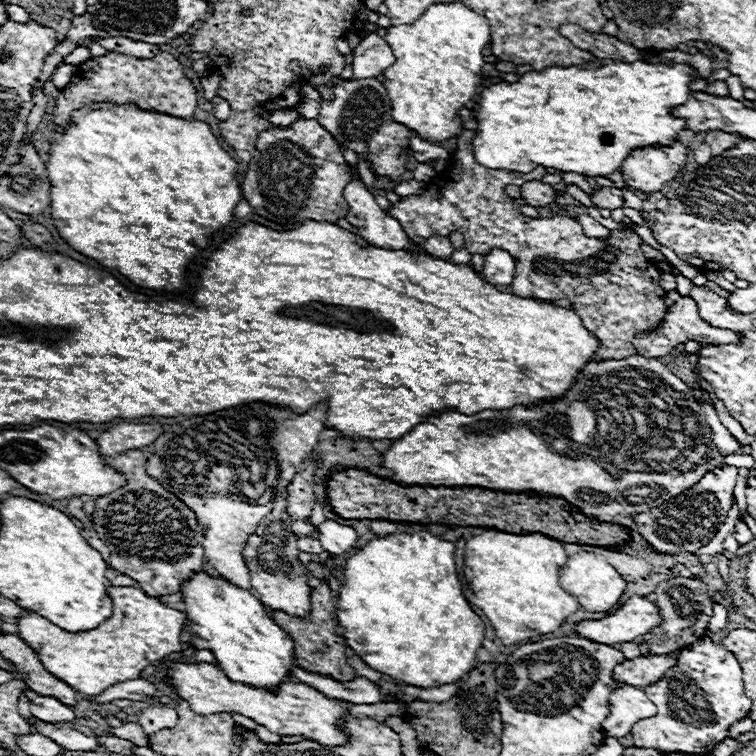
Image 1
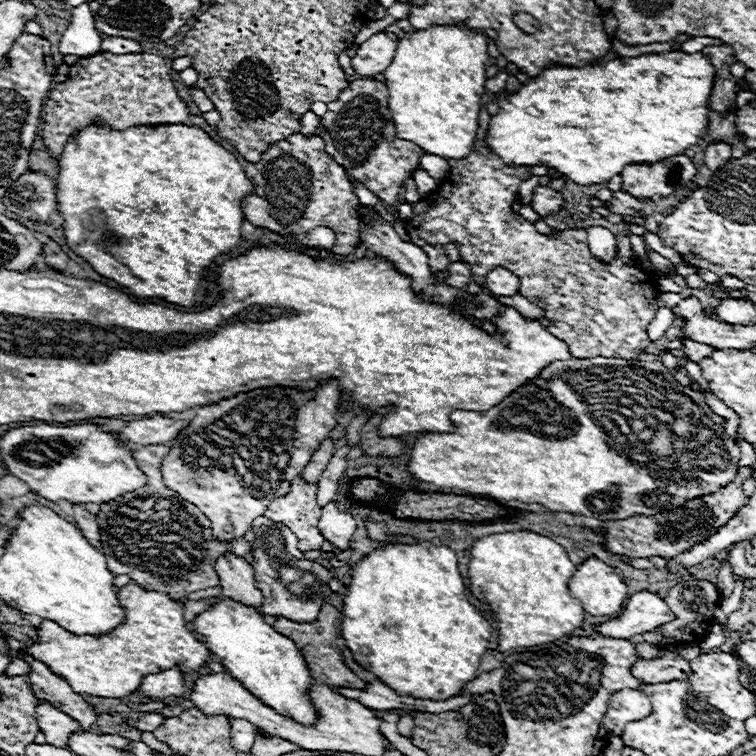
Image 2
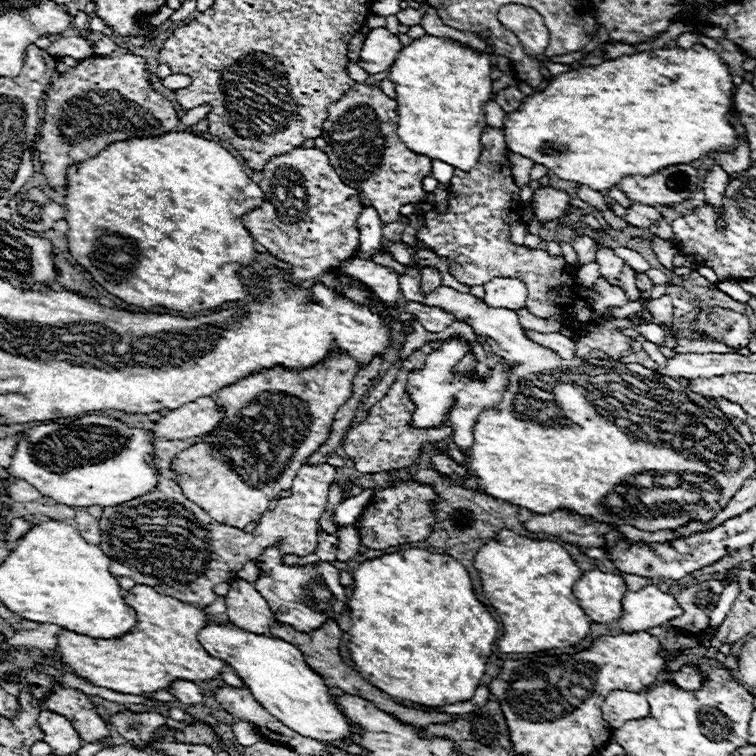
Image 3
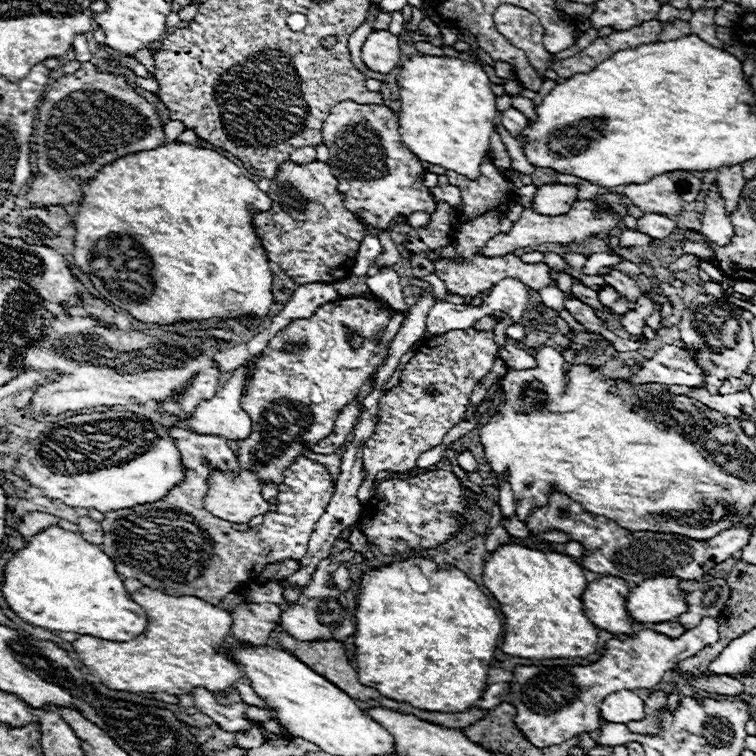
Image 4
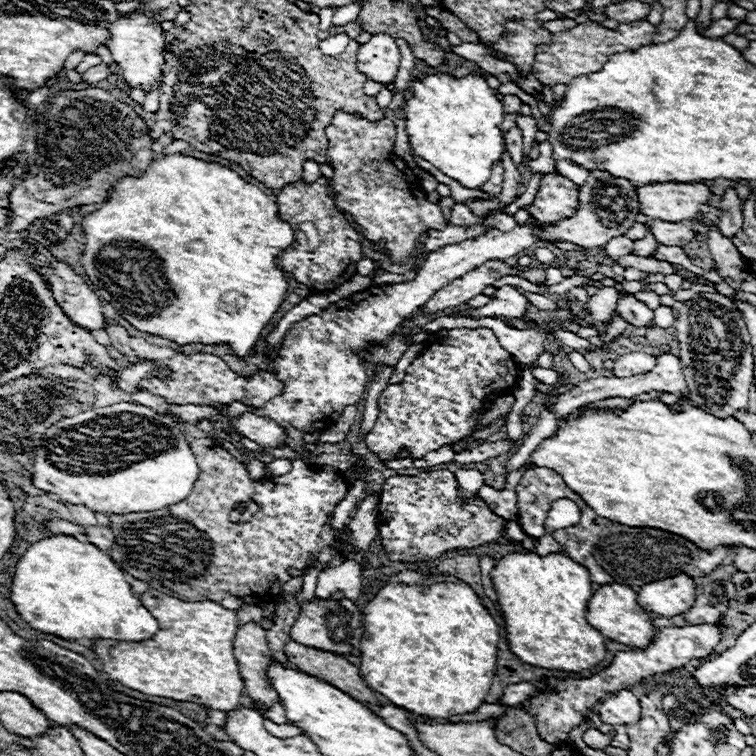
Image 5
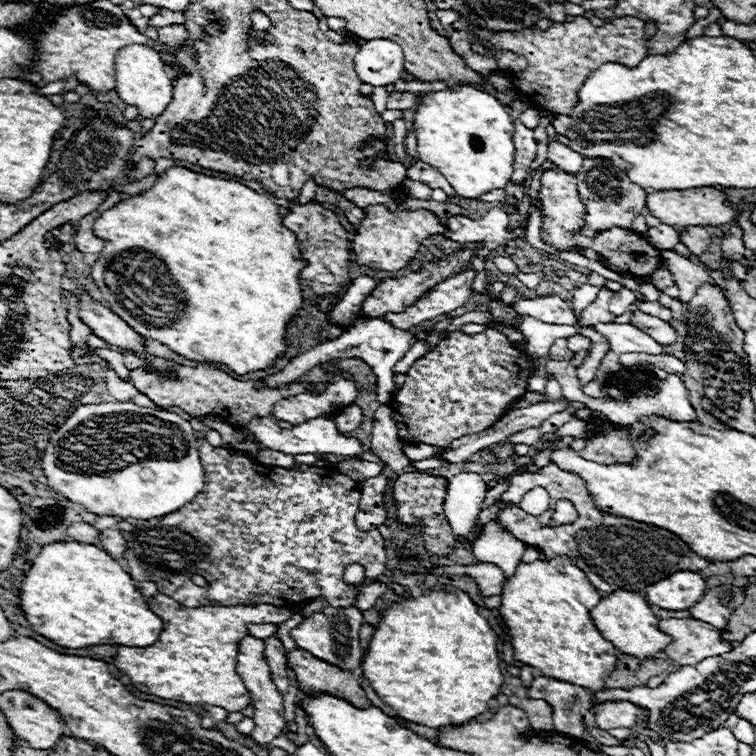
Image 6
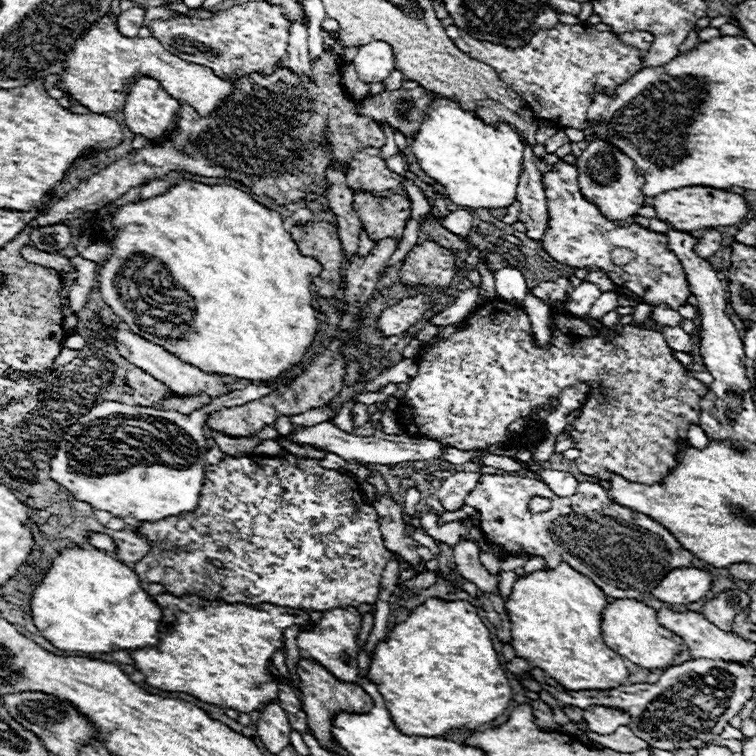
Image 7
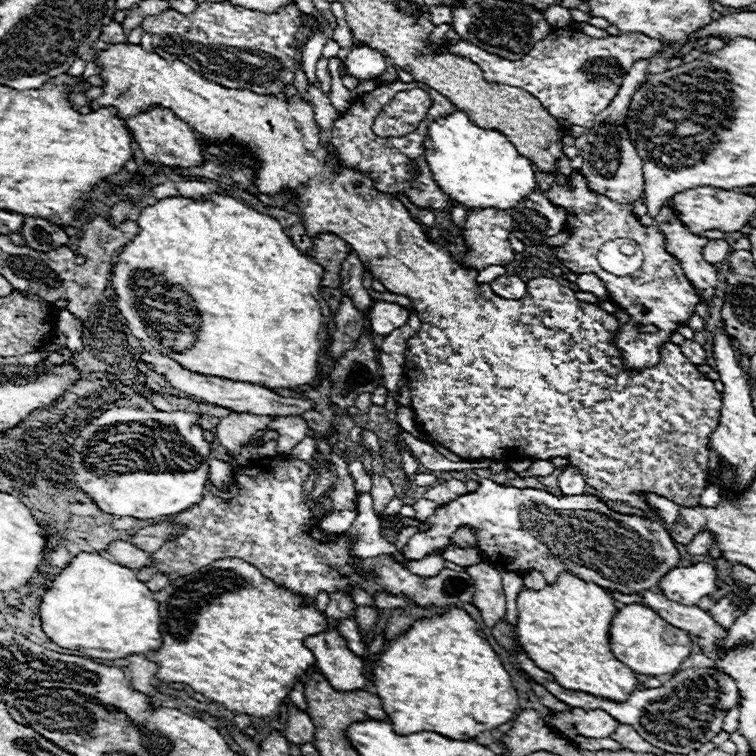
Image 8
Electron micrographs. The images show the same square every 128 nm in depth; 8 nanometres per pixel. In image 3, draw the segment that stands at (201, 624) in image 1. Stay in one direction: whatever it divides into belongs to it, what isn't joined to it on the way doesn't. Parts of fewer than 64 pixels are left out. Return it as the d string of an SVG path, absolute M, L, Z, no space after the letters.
M208 622L198 632L198 640L210 656L220 658L234 668L236 676L240 676L252 696L294 732L320 742L348 738L350 722L332 704L328 686L324 686L324 680L304 662L304 654L294 644L274 636L246 632L230 622Z

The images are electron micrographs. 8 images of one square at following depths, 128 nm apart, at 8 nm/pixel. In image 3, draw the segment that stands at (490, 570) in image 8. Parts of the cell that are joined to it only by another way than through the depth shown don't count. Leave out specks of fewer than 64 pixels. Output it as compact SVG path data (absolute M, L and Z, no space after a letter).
M446 340L438 350L430 352L426 356L426 364L422 370L412 370L408 374L408 392L418 390L418 394L408 394L414 402L416 410L412 414L412 426L414 428L436 428L440 424L446 424L452 428L452 440L460 450L466 450L472 446L472 426L480 412L496 408L496 404L502 400L502 394L506 392L510 384L510 370L512 366L494 366L484 378L460 378L460 374L454 374L452 368L468 354L468 344L462 340Z

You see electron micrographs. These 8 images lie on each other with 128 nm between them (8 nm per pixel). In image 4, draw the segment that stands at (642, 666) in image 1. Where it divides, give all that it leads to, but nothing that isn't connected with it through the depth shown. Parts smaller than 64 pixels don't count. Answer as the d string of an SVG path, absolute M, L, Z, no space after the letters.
M698 676L698 678L690 678L688 684L694 686L696 690L716 692L716 694L724 694L724 696L736 696L736 694L744 692L744 686L730 676Z

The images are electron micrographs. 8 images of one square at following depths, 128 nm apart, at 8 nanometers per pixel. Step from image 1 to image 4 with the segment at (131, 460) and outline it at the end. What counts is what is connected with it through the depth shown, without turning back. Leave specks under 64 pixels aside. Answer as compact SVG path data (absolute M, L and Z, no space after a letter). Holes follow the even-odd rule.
M196 434L174 442L186 468L186 480L152 504L104 512L102 550L112 558L120 576L136 578L152 590L166 594L176 590L176 596L196 596L208 604L220 606L228 592L256 582L268 564L286 558L300 560L306 554L312 528L316 528L320 514L324 514L334 494L332 476L322 464L306 456L296 460L296 464L288 468L284 484L278 486L276 514L264 514L264 524L238 532L230 522L212 516L204 508L208 466L202 464L202 458L208 458L212 466L220 470L236 472L236 456L228 448L228 442L220 436ZM168 524L174 524L174 528L168 528Z

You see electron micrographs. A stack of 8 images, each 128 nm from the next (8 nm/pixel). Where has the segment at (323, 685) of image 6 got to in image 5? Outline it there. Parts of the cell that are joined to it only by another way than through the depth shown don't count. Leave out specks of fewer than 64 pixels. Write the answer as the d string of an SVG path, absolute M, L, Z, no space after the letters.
M288 642L284 646L284 652L292 666L298 666L300 670L308 672L310 676L316 676L318 680L324 680L354 700L366 704L370 702L370 708L376 710L382 706L380 698L374 694L372 688L368 688L354 664L350 664L342 654L316 650L312 646L304 646L298 642Z

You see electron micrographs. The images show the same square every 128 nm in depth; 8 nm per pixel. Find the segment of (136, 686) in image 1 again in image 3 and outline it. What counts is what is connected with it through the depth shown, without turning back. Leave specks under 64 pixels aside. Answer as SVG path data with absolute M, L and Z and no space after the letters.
M174 680L168 688L166 688L170 694L176 696L176 700L184 702L184 704L198 704L198 702L204 702L204 692L198 684L194 682L188 682L188 680Z

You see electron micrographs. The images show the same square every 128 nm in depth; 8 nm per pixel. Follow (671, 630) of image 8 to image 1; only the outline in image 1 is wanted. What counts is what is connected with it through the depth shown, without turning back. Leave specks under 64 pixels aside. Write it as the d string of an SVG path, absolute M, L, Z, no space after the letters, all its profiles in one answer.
M578 552L568 556L568 562L560 568L560 584L566 592L572 592L572 596L576 596L580 606L588 612L610 612L626 588L626 580L614 570L614 566L610 566L604 556L594 552Z

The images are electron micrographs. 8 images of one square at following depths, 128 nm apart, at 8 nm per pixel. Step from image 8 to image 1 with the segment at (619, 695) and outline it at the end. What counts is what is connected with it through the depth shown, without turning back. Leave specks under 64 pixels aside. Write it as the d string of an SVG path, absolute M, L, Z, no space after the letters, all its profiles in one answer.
M484 530L484 534L468 538L464 548L466 598L486 614L504 646L554 632L580 608L576 598L562 590L558 582L558 570L566 560L562 542L544 534Z

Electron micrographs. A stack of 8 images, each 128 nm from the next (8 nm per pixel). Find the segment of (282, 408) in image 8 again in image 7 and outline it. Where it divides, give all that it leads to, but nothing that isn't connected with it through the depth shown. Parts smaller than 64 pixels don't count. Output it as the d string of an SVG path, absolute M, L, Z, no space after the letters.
M112 328L112 332L116 332L114 342L116 342L118 352L120 352L128 362L136 364L138 368L142 368L142 370L146 370L150 376L154 376L158 382L162 382L164 386L168 386L172 392L180 392L180 394L186 394L186 396L194 396L196 392L208 392L212 398L216 398L216 396L220 396L220 394L228 394L224 382L220 382L218 378L214 378L214 376L210 376L210 374L198 370L196 366L192 366L192 364L188 364L188 362L182 362L180 358L172 356L168 350L160 348L158 344L148 342L148 340L136 336L136 334L130 332L130 330Z

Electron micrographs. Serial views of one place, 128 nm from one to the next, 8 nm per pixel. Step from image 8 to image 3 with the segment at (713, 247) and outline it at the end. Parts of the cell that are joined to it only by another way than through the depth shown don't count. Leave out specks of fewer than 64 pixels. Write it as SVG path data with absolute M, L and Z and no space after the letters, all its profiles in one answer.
M632 202L628 208L626 208L626 214L622 216L622 220L626 220L628 224L632 226L638 226L638 228L646 228L650 226L652 222L660 220L660 212L652 206L646 206L646 204L636 204Z

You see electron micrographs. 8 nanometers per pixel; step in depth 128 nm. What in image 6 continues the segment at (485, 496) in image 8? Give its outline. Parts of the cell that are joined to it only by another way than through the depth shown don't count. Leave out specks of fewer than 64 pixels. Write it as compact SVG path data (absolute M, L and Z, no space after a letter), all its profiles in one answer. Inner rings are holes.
M548 464L538 472L524 472L512 476L510 488L500 498L512 506L506 508L496 518L498 524L504 524L504 528L508 528L518 540L524 540L524 544L538 548L548 560L552 556L562 556L562 554L572 558L572 562L586 572L592 586L602 592L614 592L620 588L630 592L642 592L646 586L656 584L658 580L664 580L674 572L680 570L700 572L710 564L710 560L694 554L684 540L680 540L676 534L664 528L656 528L652 524L640 524L622 516L604 516L594 506L584 480L578 480L578 476L556 468L556 464ZM534 486L542 486L550 494L550 510L540 516L526 514L518 506L522 496ZM562 498L570 500L576 506L578 520L568 526L550 528L546 524L554 512L554 504Z

